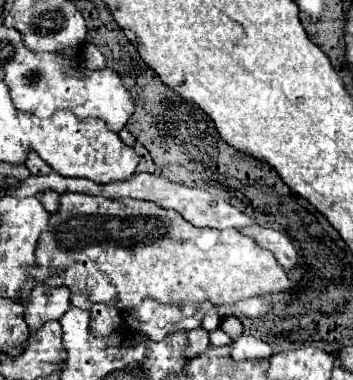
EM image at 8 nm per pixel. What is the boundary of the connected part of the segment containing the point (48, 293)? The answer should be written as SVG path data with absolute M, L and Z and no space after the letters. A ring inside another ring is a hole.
M36 285L32 289L30 301L24 303L24 319L28 327L34 331L46 321L60 319L70 309L70 293L64 287L48 287L48 285Z

